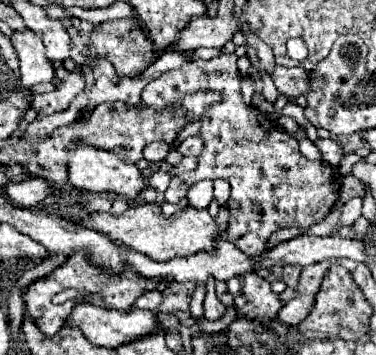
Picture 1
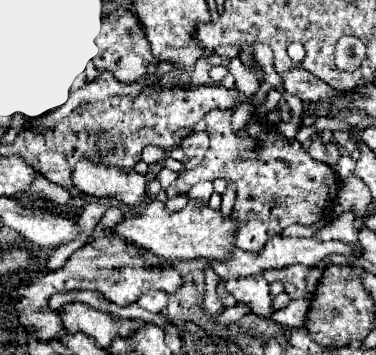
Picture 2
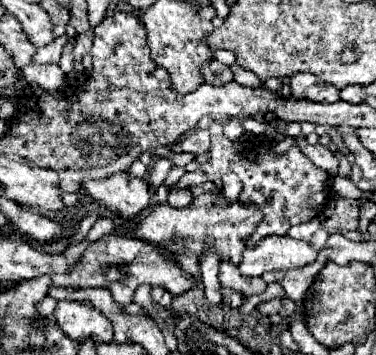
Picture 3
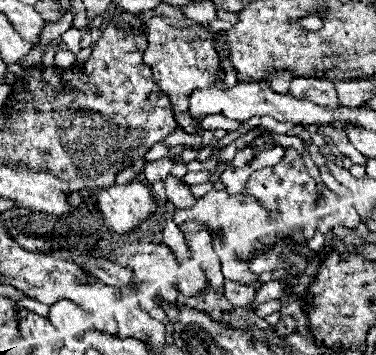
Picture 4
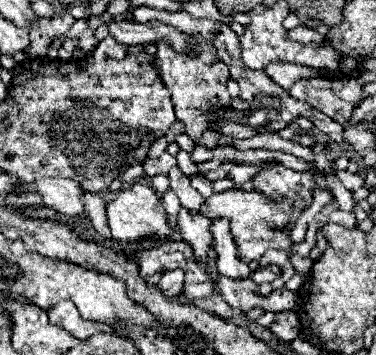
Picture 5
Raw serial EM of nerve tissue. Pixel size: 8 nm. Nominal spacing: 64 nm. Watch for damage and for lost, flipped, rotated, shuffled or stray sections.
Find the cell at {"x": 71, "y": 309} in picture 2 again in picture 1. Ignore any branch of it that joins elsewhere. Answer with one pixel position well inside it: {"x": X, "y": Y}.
{"x": 105, "y": 328}

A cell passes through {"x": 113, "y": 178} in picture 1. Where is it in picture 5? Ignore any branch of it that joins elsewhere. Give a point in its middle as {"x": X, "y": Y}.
{"x": 136, "y": 215}

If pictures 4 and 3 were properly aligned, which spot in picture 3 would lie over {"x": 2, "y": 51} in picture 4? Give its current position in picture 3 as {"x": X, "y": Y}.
{"x": 5, "y": 50}

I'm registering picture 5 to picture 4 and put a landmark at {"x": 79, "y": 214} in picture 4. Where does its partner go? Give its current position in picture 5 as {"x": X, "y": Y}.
{"x": 82, "y": 213}

